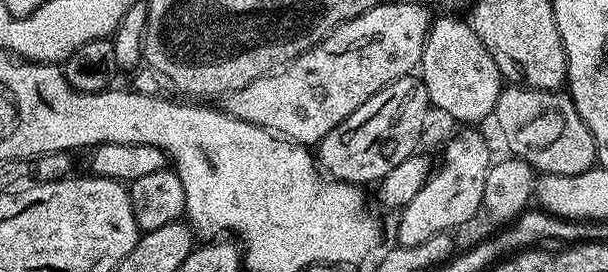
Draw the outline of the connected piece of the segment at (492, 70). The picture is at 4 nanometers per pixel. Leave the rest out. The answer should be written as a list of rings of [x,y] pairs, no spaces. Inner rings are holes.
[[[435,17],[430,23],[428,40],[420,63],[420,77],[427,86],[430,105],[436,111],[443,110],[458,124],[482,124],[493,115],[496,100],[500,96],[504,79],[496,60],[484,48],[480,36],[476,36],[469,21],[458,18]]]

